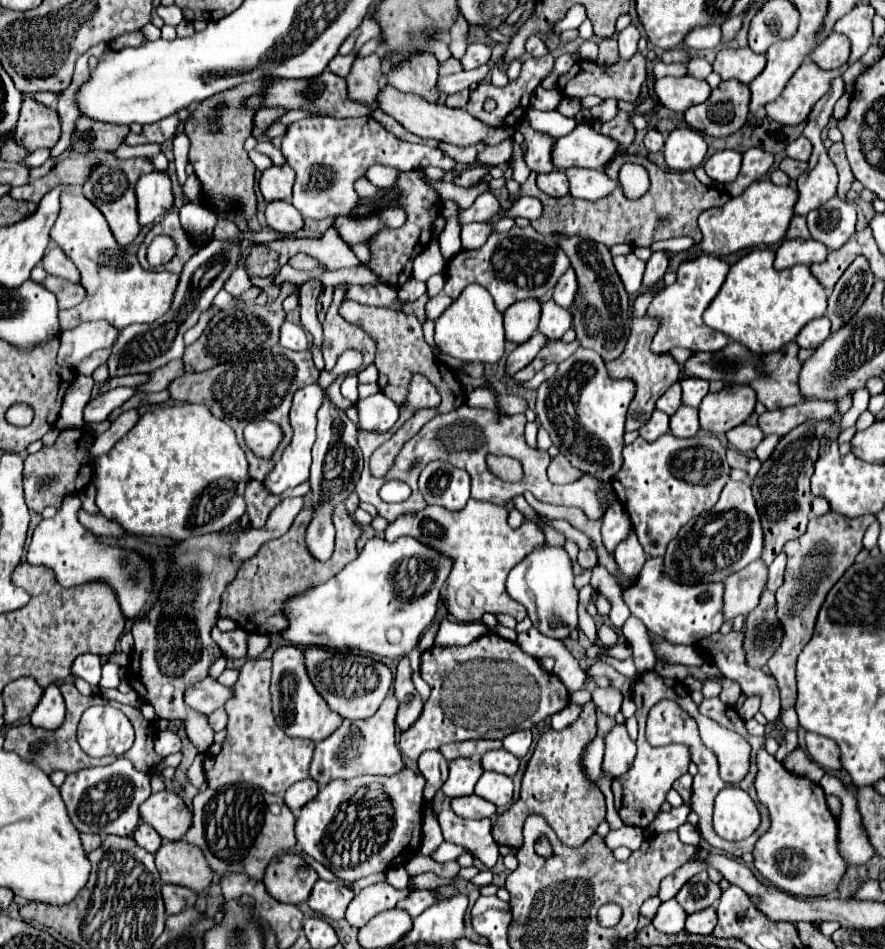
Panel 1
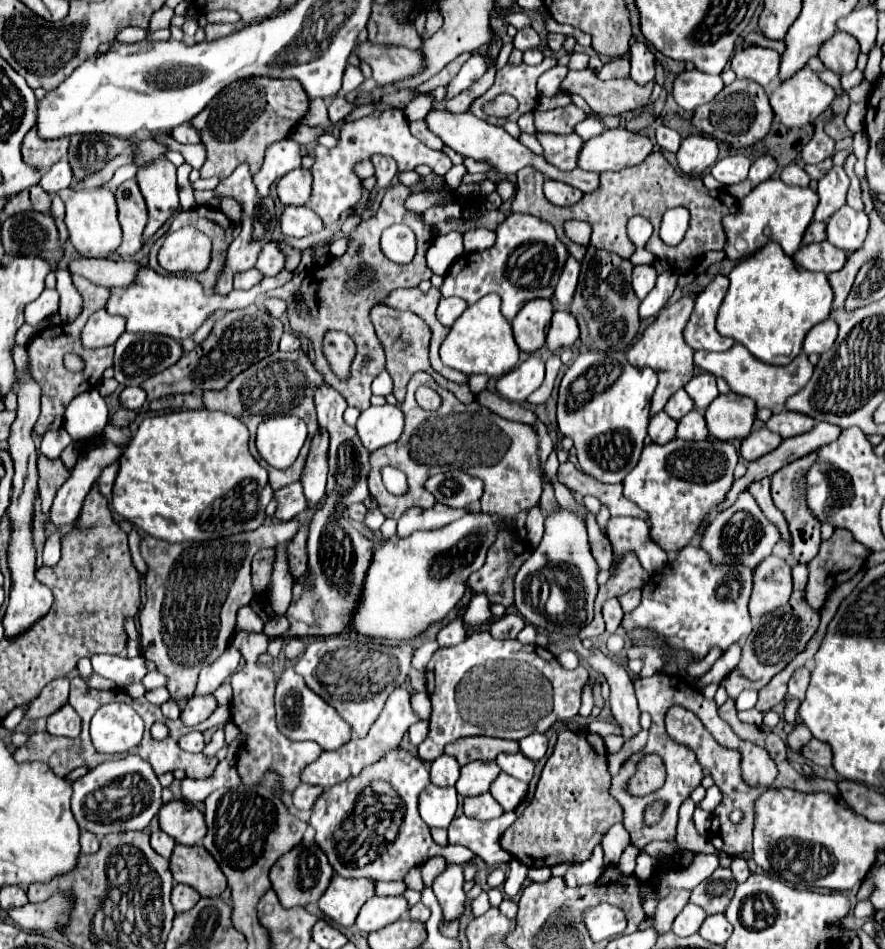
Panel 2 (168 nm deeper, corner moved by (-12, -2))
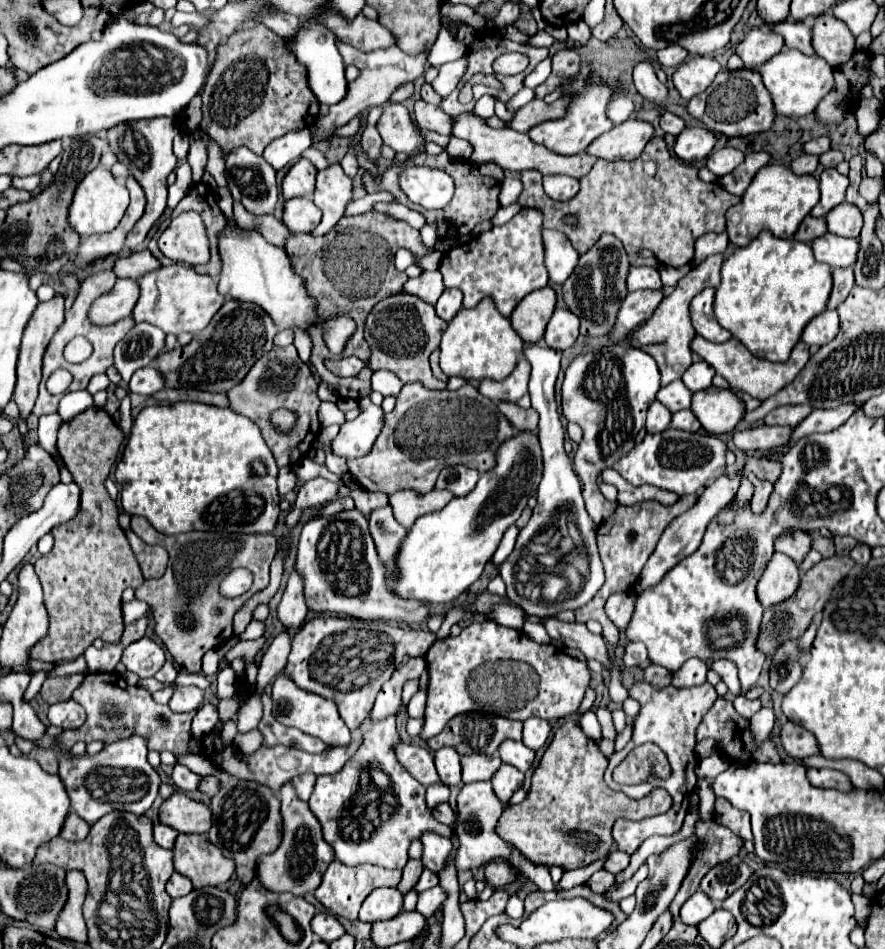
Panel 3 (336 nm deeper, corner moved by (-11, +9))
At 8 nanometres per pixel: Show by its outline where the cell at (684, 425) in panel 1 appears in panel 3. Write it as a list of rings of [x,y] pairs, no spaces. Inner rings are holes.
[[[679,410],[679,412],[675,412],[673,420],[671,420],[671,426],[679,428],[679,430],[691,430],[691,432],[701,430],[701,424],[699,424],[699,420],[695,418],[695,414],[691,410]]]

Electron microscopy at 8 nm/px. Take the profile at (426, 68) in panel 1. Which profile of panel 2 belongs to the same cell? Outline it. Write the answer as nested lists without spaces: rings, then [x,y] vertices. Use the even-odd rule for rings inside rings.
[[[364,41],[356,45],[356,55],[360,61],[372,67],[372,77],[378,85],[388,85],[396,79],[404,79],[422,71],[420,51],[412,51],[406,47],[376,45]]]

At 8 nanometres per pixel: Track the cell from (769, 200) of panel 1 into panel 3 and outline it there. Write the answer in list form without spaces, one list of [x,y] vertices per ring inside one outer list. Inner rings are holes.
[[[769,164],[763,166],[755,180],[749,184],[741,202],[727,212],[727,234],[735,246],[747,246],[759,236],[761,230],[771,230],[779,238],[793,238],[801,220],[819,202],[819,182],[813,176],[797,176],[789,166]]]

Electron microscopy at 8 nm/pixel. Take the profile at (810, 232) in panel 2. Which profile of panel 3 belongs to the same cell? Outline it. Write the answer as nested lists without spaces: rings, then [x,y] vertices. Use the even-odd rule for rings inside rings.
[[[807,216],[803,220],[803,224],[799,226],[799,230],[795,232],[795,240],[799,242],[811,242],[817,236],[823,236],[827,232],[827,222],[825,218],[815,218],[815,216]]]

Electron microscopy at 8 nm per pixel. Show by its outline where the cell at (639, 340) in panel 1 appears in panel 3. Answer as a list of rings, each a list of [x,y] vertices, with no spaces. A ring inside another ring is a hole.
[[[715,254],[715,256],[709,256],[707,260],[703,260],[699,266],[695,266],[687,276],[683,276],[679,280],[679,284],[675,286],[675,290],[669,296],[663,298],[663,302],[653,312],[653,316],[643,326],[639,326],[631,334],[631,338],[629,338],[631,346],[649,352],[657,360],[659,372],[661,372],[661,386],[667,386],[671,380],[681,378],[683,372],[693,362],[691,360],[691,348],[689,348],[689,344],[695,338],[695,328],[691,326],[691,318],[689,318],[689,302],[703,288],[709,288],[709,286],[717,288],[719,286],[721,264],[723,264],[723,254]]]

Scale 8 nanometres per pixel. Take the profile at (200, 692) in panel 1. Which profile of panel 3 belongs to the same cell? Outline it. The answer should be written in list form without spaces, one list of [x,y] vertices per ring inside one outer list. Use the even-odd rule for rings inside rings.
[[[177,686],[173,698],[169,700],[169,708],[173,712],[191,712],[203,704],[203,690],[197,686]]]

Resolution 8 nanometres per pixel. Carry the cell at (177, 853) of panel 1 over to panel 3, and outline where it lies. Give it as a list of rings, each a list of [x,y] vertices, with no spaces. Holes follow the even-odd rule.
[[[179,834],[173,846],[173,864],[195,888],[219,886],[235,872],[233,860],[225,858],[205,834]]]

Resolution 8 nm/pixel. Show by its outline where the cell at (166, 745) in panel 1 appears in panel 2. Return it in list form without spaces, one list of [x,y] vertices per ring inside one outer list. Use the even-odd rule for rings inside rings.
[[[190,731],[188,735],[184,735],[184,739],[180,739],[180,747],[184,747],[184,751],[188,753],[200,753],[204,745],[204,735],[200,731]]]

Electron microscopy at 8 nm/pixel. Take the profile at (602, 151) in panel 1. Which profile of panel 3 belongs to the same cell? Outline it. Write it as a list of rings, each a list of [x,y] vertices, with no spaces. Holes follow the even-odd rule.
[[[629,118],[623,124],[613,126],[603,136],[595,138],[587,146],[587,154],[603,160],[633,160],[643,152],[651,136],[653,126],[649,122]]]

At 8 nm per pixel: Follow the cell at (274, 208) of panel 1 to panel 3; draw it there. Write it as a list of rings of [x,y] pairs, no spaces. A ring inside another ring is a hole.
[[[291,198],[285,202],[283,222],[295,234],[311,232],[321,222],[321,210],[311,198]]]

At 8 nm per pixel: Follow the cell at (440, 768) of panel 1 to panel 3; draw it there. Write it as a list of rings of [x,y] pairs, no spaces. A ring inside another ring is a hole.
[[[439,748],[435,752],[435,766],[443,784],[453,786],[461,782],[461,764],[455,748]]]

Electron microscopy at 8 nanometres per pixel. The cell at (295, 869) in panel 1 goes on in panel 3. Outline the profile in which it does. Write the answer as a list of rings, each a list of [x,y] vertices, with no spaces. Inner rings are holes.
[[[291,782],[283,784],[283,788],[279,790],[279,798],[283,816],[283,842],[273,854],[259,856],[257,878],[267,890],[291,892],[303,896],[307,892],[313,892],[321,884],[321,876],[327,870],[327,864],[335,860],[335,852],[329,844],[325,844],[315,814],[309,810],[307,802],[295,796],[295,788]]]

